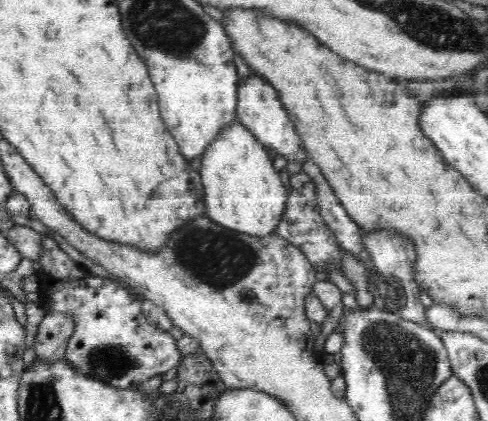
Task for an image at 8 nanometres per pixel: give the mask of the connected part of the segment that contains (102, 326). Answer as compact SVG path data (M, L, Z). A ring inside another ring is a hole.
M42 237L41 252L36 260L40 266L35 272L38 279L40 302L48 303L48 313L69 313L73 317L75 328L73 336L67 341L65 358L74 362L76 370L84 374L92 374L104 382L119 386L120 389L132 389L132 381L146 381L156 375L170 371L182 360L180 350L176 351L176 341L169 332L156 329L154 324L146 323L146 316L142 315L142 303L130 295L129 289L116 285L113 280L95 276L85 270L74 259L70 258L51 237Z

